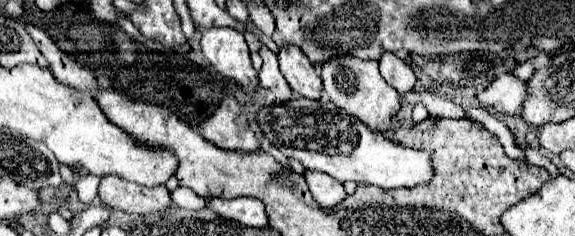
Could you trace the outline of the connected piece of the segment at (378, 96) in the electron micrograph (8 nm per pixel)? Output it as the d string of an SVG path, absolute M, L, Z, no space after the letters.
M341 54L321 64L321 78L323 88L327 90L333 104L363 120L371 130L383 132L391 126L391 116L399 110L401 96L383 80L383 76L379 76L375 60L359 60L355 56Z

